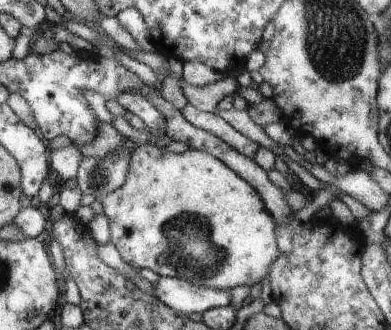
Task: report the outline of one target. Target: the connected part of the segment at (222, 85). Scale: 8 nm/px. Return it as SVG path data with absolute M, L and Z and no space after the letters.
M229 74L224 80L201 87L189 85L181 78L181 89L187 101L199 111L212 114L219 111L219 102L223 97L237 93L237 87L235 74Z

